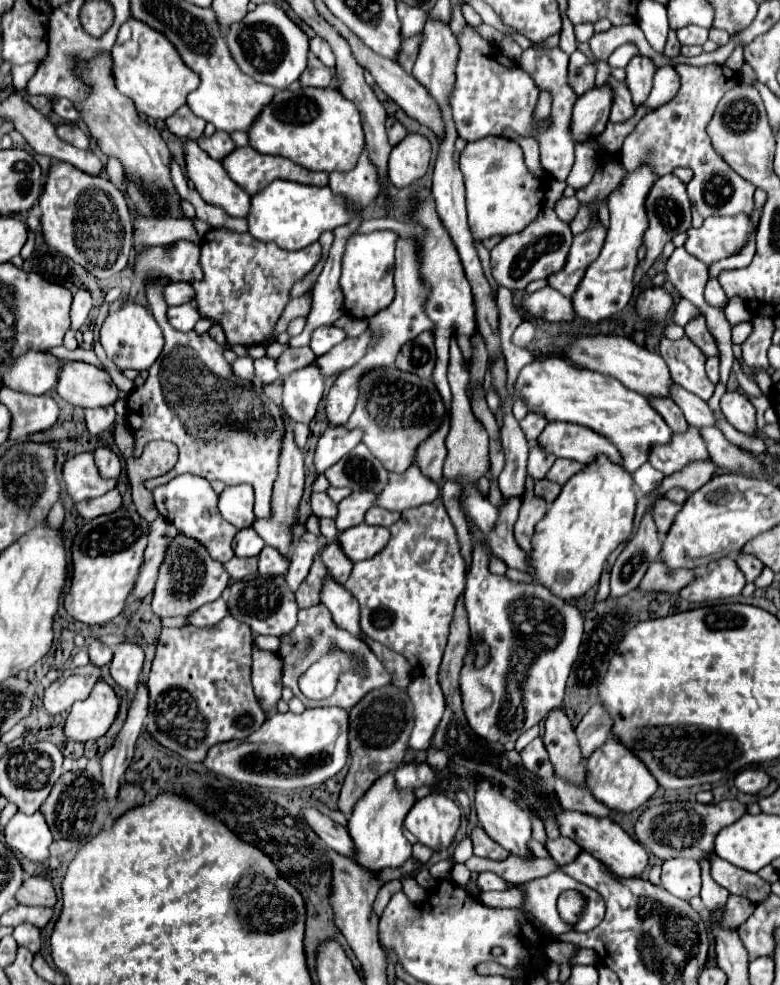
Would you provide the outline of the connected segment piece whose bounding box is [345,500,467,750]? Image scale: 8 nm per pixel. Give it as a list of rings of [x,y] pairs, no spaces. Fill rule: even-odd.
[[[441,500],[401,512],[401,518],[389,530],[391,538],[379,554],[353,564],[345,588],[359,602],[361,630],[383,646],[403,654],[413,666],[409,696],[415,704],[415,728],[409,748],[427,750],[445,710],[437,672],[443,648],[447,646],[457,598],[465,590],[465,560],[461,556],[455,526]]]

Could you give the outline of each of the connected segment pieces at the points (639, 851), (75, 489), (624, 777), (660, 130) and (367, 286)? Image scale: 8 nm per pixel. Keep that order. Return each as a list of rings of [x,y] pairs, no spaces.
[[[563,810],[559,814],[559,830],[563,836],[573,838],[583,850],[603,860],[603,864],[607,864],[607,868],[611,868],[611,872],[617,876],[643,876],[643,872],[649,868],[649,852],[611,818],[595,818],[573,810]]]
[[[91,452],[69,458],[63,466],[63,472],[65,472],[65,482],[67,482],[67,492],[75,502],[101,496],[113,490],[119,480],[119,478],[111,480],[111,478],[99,476],[99,468]]]
[[[609,736],[607,742],[587,758],[587,786],[599,802],[603,800],[605,806],[621,812],[639,808],[659,788],[657,780],[651,776],[651,772],[647,772],[647,766],[629,748],[623,748],[623,744],[615,740],[615,736]]]
[[[679,64],[675,68],[681,76],[681,88],[677,96],[663,104],[661,108],[649,112],[637,128],[627,136],[623,150],[621,150],[621,162],[631,172],[635,170],[643,160],[649,160],[659,177],[672,173],[676,167],[687,167],[693,170],[693,180],[687,184],[687,192],[691,198],[691,210],[693,210],[693,226],[699,228],[705,218],[713,214],[729,216],[739,212],[751,212],[753,208],[753,192],[755,186],[747,180],[743,180],[735,170],[727,168],[725,160],[713,150],[711,138],[707,136],[707,124],[711,122],[711,116],[723,98],[725,92],[729,92],[735,82],[739,82],[739,74],[727,68],[727,64],[705,64],[705,66],[687,66]]]
[[[393,230],[355,234],[347,240],[347,248],[343,252],[341,290],[345,296],[345,312],[349,316],[369,318],[393,302],[393,296],[395,296],[395,286],[393,286],[395,242],[397,242],[397,234]]]

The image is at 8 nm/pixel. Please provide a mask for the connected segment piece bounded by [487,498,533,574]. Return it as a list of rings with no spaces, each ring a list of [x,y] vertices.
[[[521,498],[507,500],[505,506],[499,510],[499,520],[491,534],[487,536],[487,544],[491,546],[491,552],[501,558],[509,568],[517,568],[521,572],[533,574],[533,568],[529,566],[529,554],[519,548],[513,536],[513,524],[517,520],[517,512],[521,508]]]

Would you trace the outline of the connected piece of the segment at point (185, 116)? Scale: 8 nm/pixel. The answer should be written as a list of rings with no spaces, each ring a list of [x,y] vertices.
[[[181,106],[173,116],[169,116],[165,120],[165,124],[171,134],[175,134],[177,138],[183,138],[183,140],[187,140],[187,138],[197,140],[205,130],[205,120],[195,116],[189,106]]]

